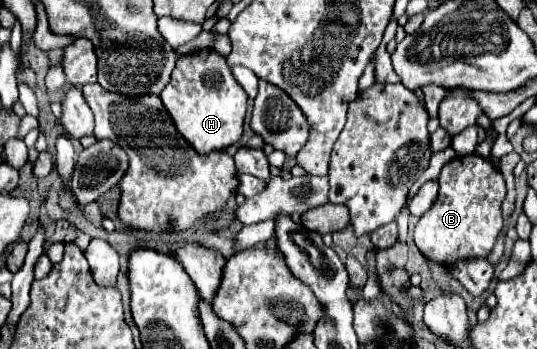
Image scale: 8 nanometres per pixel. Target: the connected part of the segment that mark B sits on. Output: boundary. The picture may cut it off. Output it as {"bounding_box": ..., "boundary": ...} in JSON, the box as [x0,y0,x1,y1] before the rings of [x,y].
{"bounding_box":[414,154,506,268],"boundary":[[[470,154],[444,164],[438,182],[438,200],[420,218],[414,230],[414,242],[418,250],[426,260],[432,260],[444,268],[454,268],[460,260],[486,258],[502,230],[500,204],[506,196],[504,176],[496,172],[486,158]]]}

